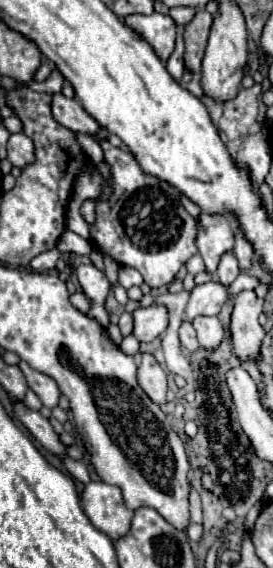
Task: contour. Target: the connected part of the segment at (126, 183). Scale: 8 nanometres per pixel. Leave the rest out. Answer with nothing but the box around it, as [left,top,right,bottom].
[91,142,199,290]

